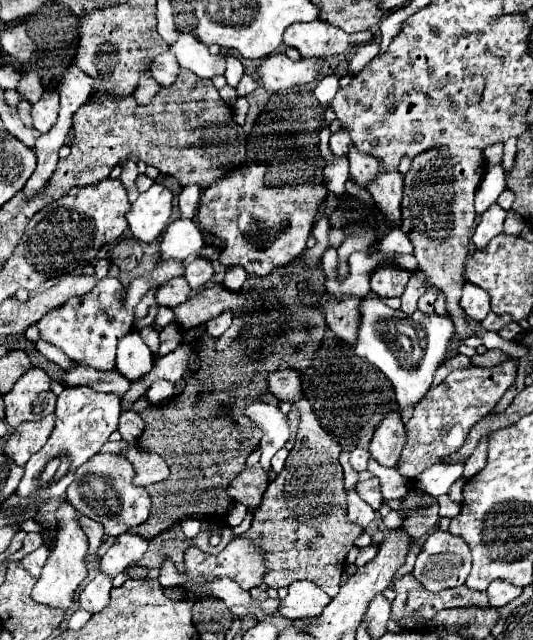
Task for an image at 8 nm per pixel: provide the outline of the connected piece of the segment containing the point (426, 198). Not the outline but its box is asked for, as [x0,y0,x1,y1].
[401,146,485,344]

